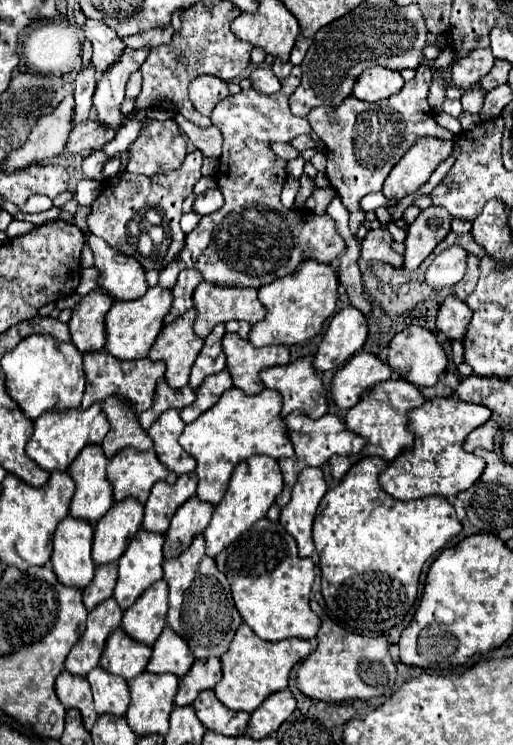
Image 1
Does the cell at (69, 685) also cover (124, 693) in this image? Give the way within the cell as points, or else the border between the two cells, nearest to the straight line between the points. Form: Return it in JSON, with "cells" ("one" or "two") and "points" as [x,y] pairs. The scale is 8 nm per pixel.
{"cells":"two","points":[[86,677],[88,679],[88,682],[90,683],[91,691],[93,692],[93,701],[95,704],[96,712],[99,715]]}

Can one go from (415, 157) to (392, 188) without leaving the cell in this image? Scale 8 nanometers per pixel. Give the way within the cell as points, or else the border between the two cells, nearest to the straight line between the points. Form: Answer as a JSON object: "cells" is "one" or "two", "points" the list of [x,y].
{"cells":"one","points":[[394,185]]}

